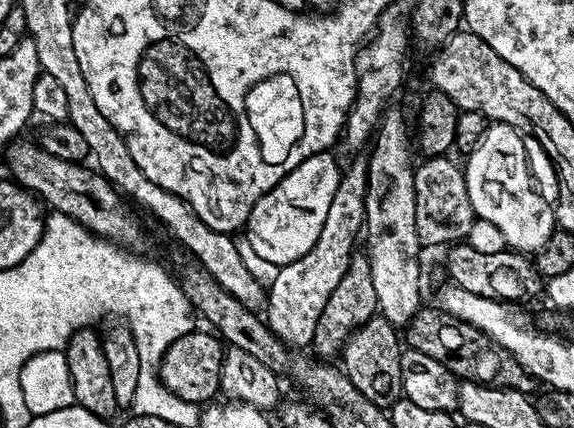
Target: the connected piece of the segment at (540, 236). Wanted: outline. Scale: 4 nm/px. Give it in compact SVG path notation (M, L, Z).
M487 124L480 143L465 158L464 172L475 218L493 223L504 234L511 250L534 255L554 233L556 209L534 190L530 161L522 141L525 141L523 134L510 125Z

